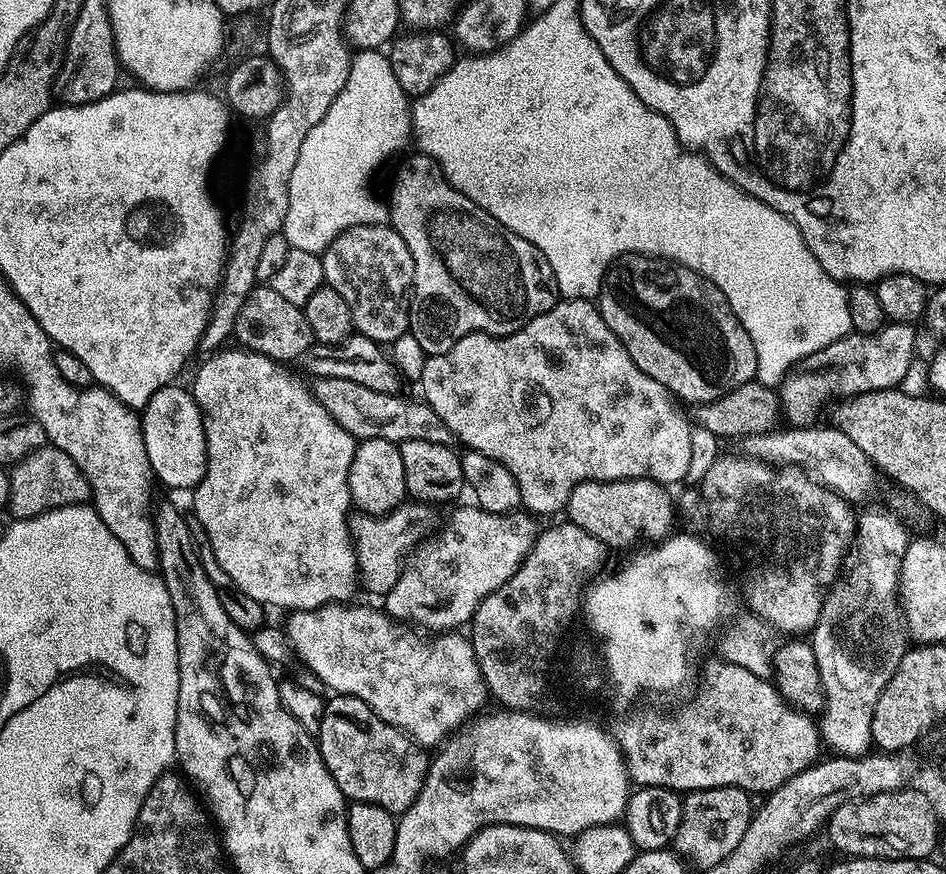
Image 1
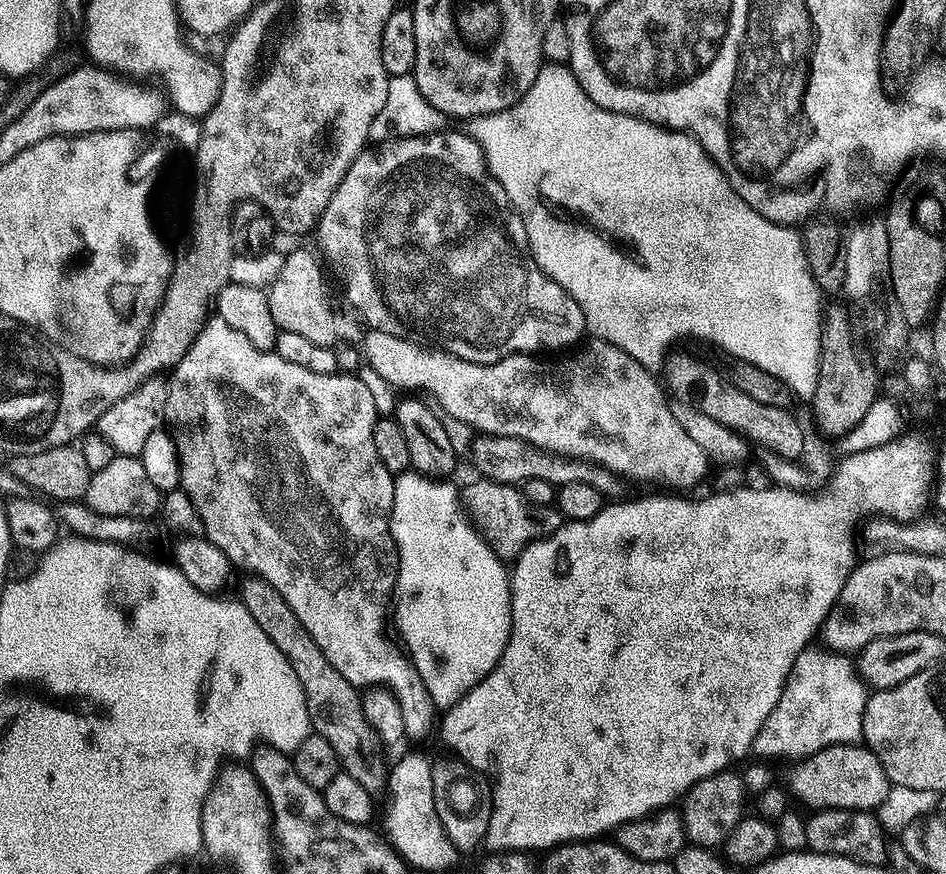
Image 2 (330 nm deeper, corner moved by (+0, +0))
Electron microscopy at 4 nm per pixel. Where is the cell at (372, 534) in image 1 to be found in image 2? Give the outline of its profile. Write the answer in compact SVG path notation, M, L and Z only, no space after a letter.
M479 478L466 488L466 506L470 518L483 536L485 542L492 547L498 559L505 562L515 561L517 556L530 546L533 540L541 540L554 534L566 523L559 508L547 504L538 506L529 504L523 491L514 484L499 484L497 480Z

